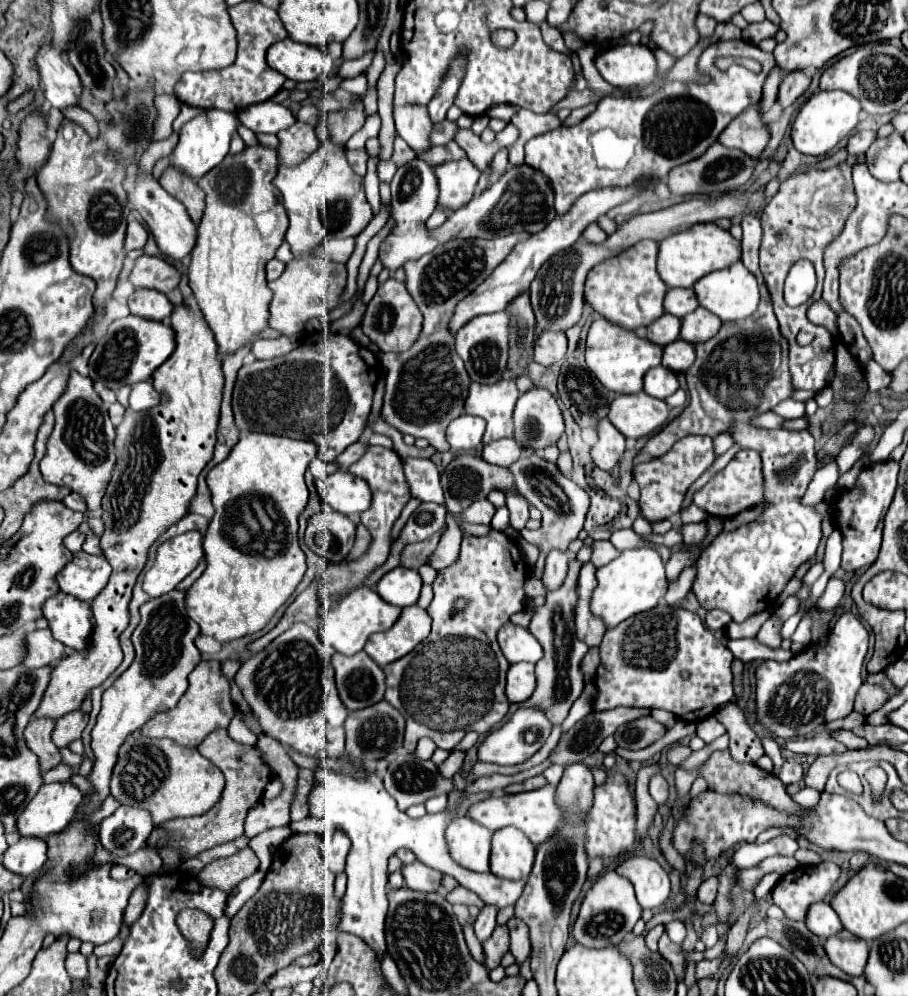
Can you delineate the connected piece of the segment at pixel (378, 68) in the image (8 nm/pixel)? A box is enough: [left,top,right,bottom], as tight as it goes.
[365,49,386,91]

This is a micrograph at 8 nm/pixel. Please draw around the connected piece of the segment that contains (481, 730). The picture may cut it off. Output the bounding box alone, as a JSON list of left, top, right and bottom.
[384,531,530,753]

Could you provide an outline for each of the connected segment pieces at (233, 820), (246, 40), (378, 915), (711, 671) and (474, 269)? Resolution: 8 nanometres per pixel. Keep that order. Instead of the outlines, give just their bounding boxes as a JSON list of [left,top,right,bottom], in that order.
[[146,729,270,861],[176,1,288,111],[308,765,526,959],[594,601,732,723],[382,231,528,451]]

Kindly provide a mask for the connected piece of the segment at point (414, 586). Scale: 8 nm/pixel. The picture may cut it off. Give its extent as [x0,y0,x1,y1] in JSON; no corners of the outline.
[376,567,422,607]

